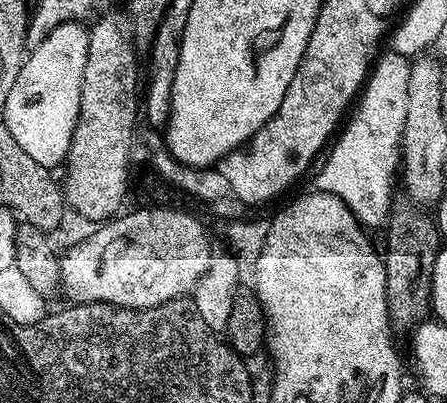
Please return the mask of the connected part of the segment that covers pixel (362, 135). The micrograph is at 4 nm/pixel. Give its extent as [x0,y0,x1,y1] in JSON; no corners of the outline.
[315,52,412,228]

